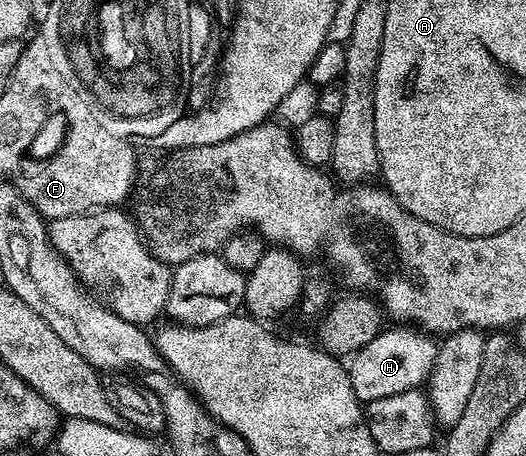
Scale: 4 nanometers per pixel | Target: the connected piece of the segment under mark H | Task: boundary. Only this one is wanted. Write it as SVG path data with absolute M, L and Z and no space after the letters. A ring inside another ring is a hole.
M412 326L385 327L366 346L353 352L346 367L350 386L361 402L405 392L411 388L420 388L432 372L436 357L437 341L431 335Z

